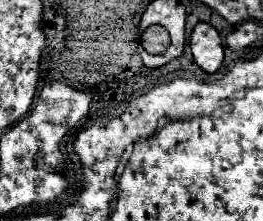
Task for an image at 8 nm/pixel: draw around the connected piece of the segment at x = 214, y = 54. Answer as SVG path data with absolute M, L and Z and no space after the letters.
M197 24L191 34L191 50L195 62L209 74L217 72L223 62L223 44L217 30L209 24Z

